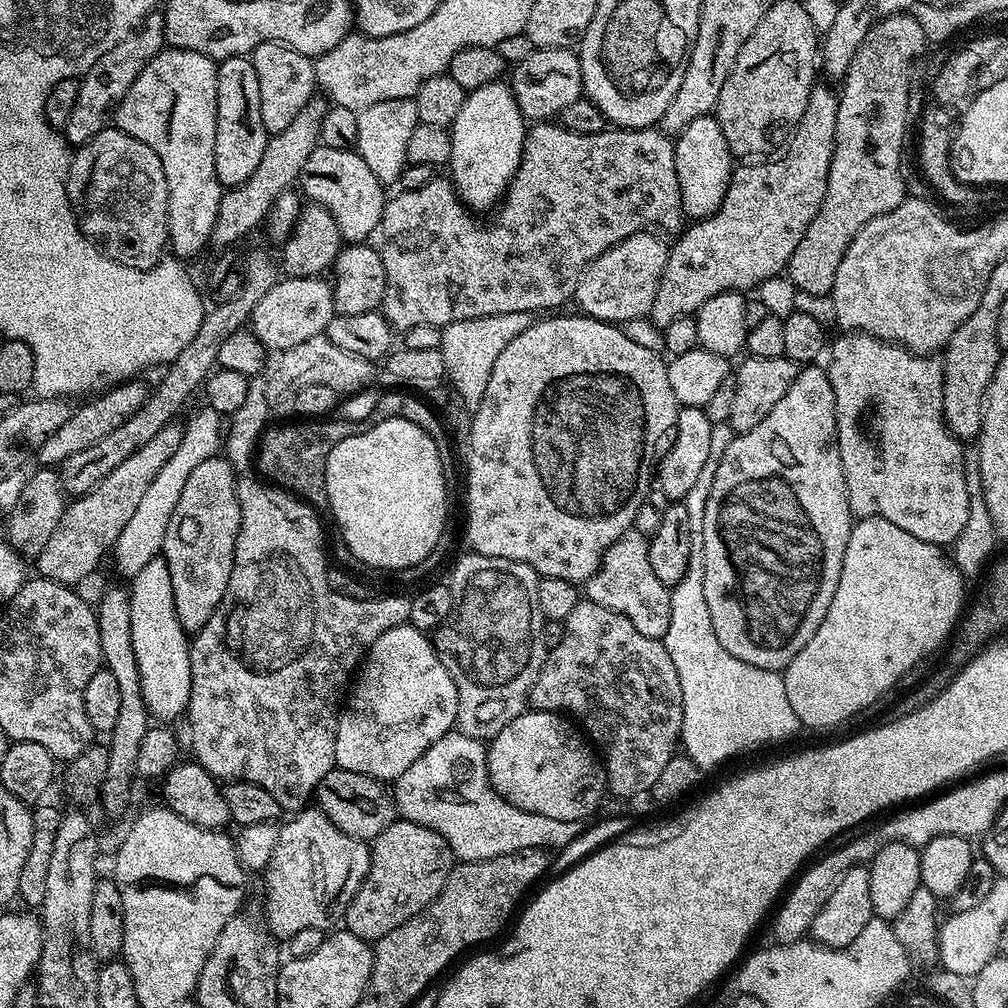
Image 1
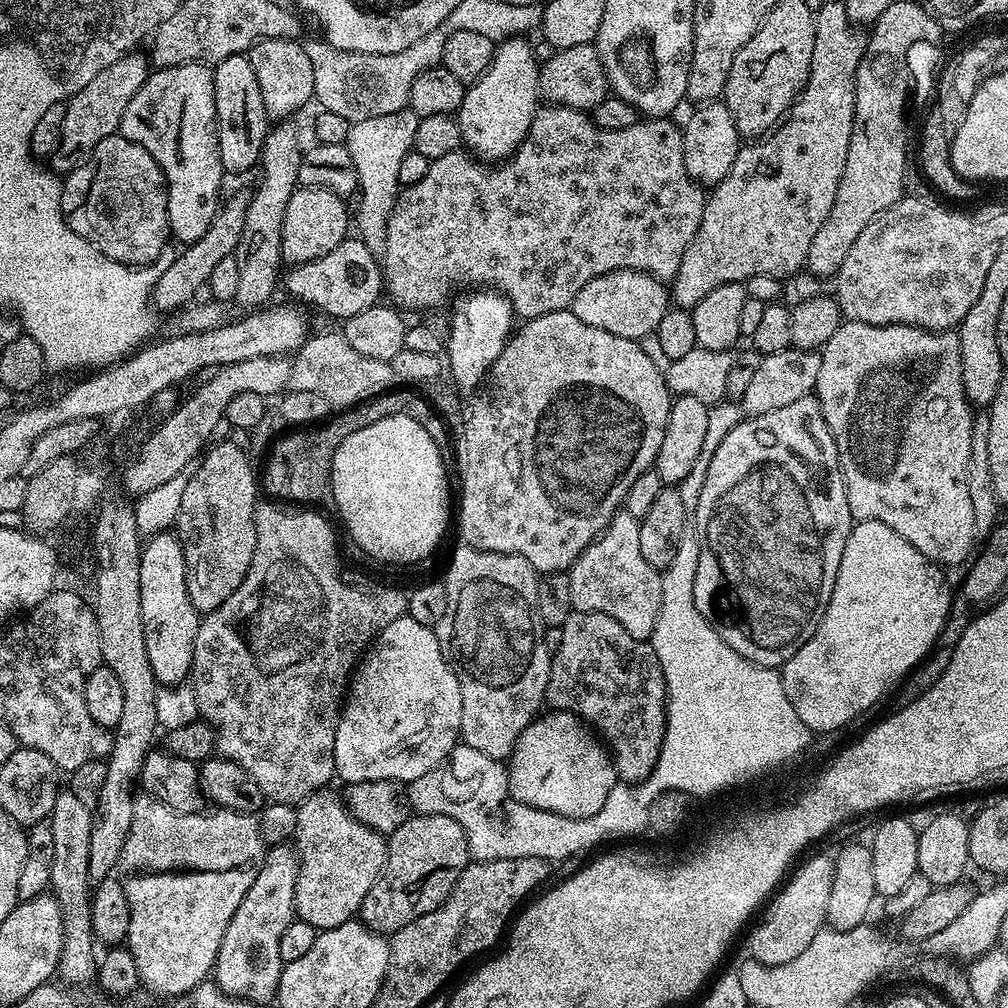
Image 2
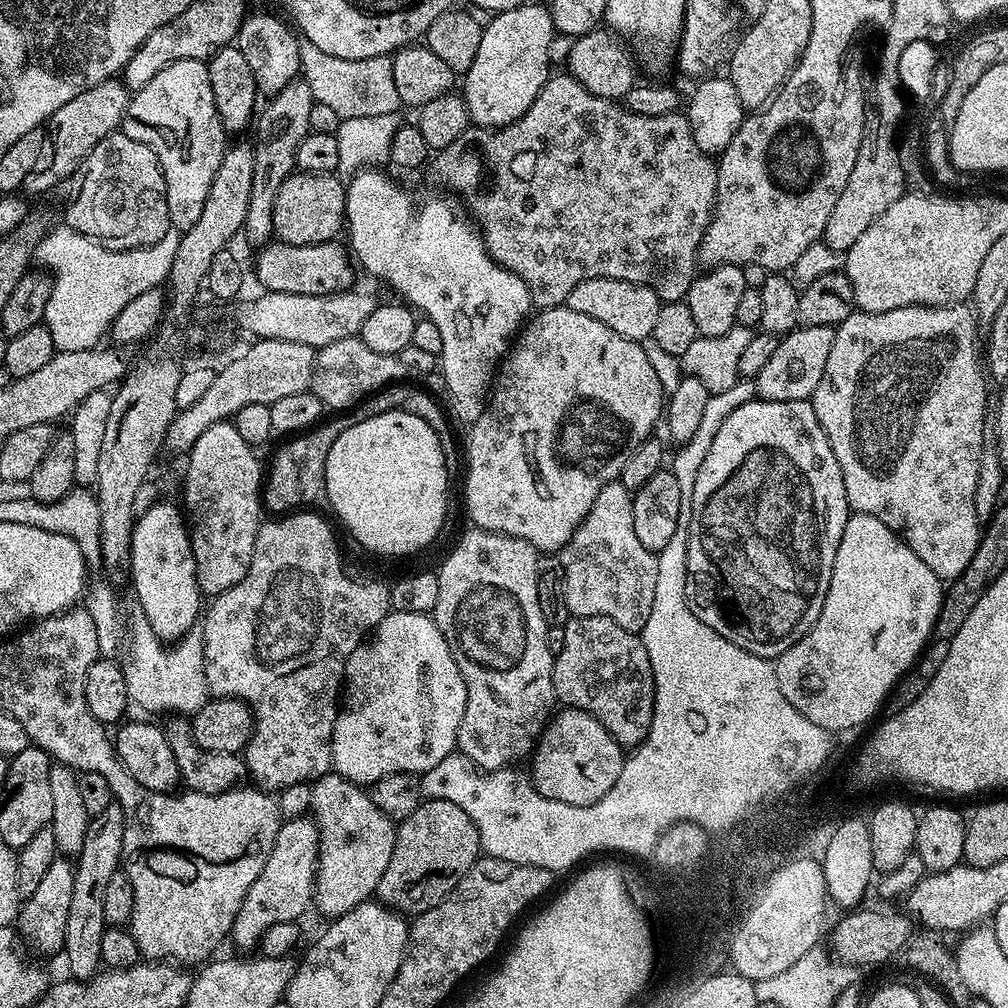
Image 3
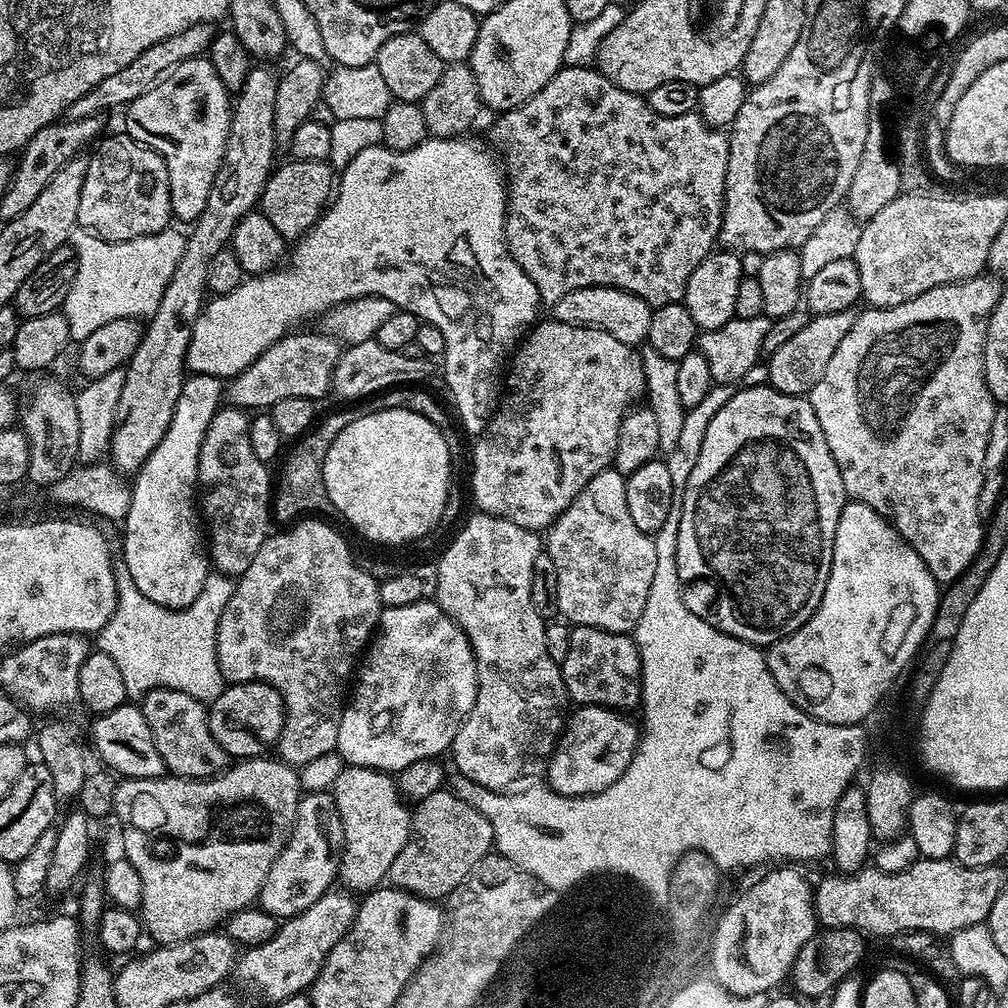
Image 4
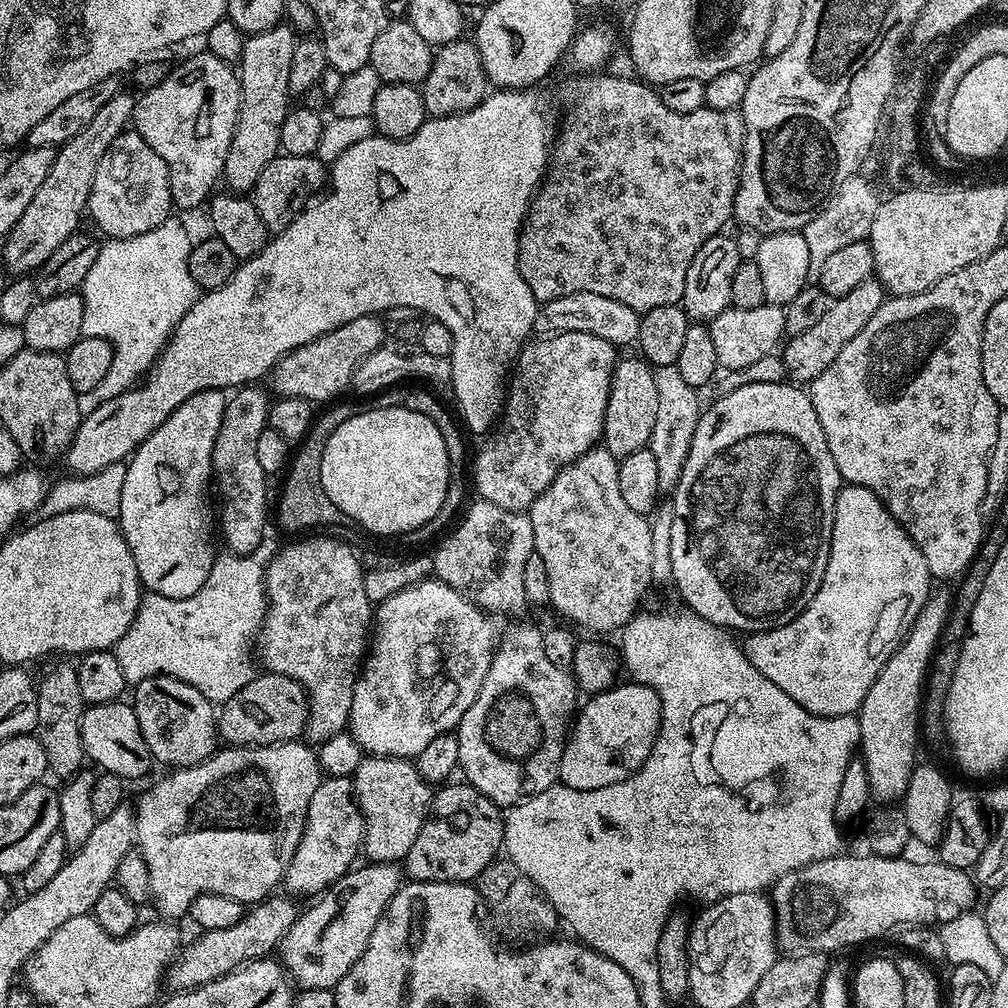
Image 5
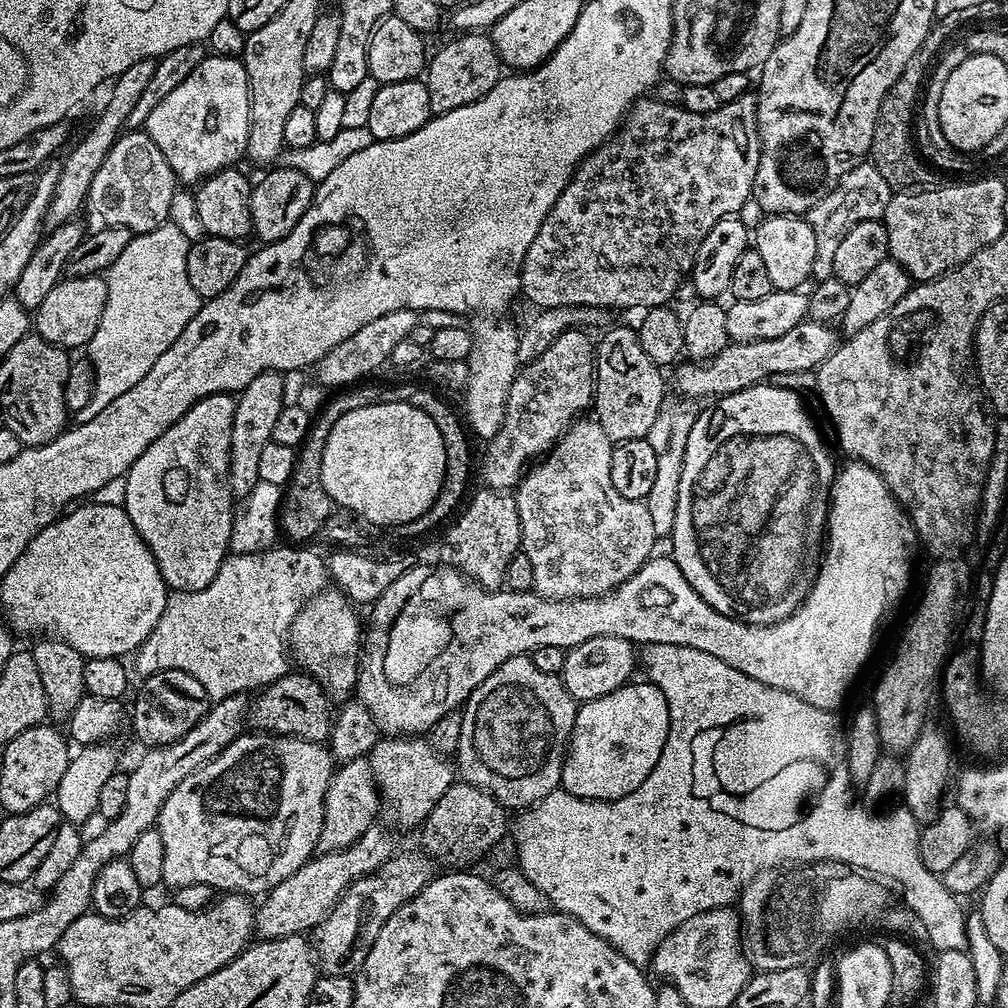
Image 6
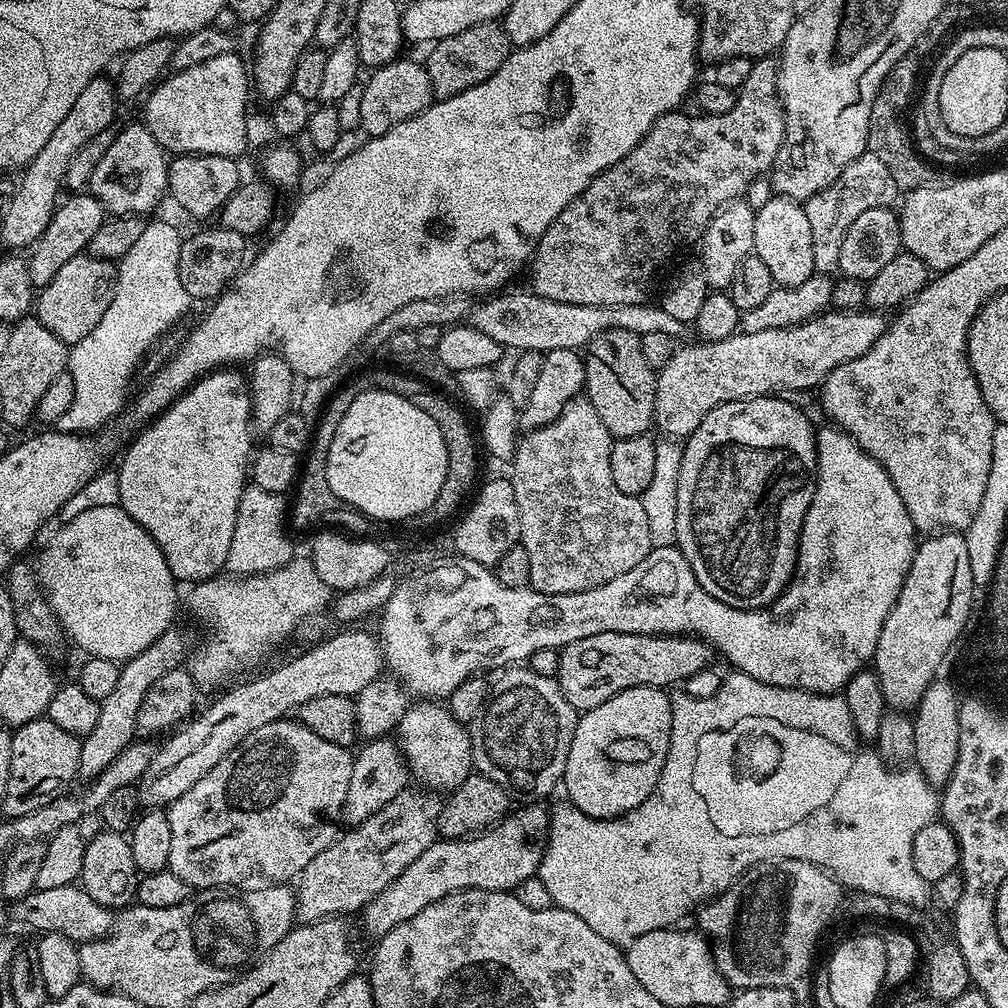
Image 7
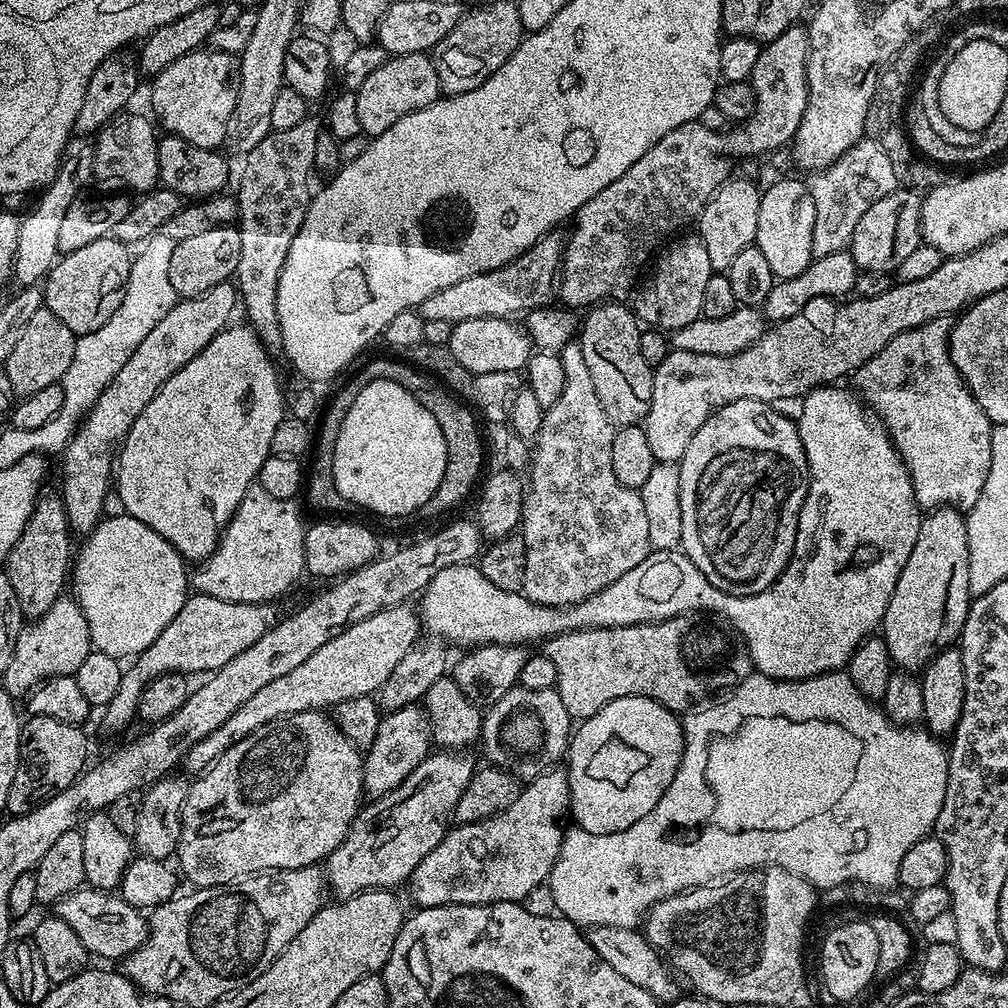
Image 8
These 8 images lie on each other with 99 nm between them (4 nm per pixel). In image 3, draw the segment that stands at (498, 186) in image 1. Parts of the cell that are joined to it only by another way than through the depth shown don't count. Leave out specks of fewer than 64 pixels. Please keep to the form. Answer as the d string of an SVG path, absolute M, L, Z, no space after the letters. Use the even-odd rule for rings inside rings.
M526 2L514 10L497 12L491 17L489 24L483 25L482 43L478 46L478 58L474 58L474 66L463 73L464 89L462 95L468 106L468 118L473 125L481 128L505 128L513 124L530 106L534 106L534 98L547 82L552 64L552 36L557 35L556 27L552 21L551 11L540 4Z

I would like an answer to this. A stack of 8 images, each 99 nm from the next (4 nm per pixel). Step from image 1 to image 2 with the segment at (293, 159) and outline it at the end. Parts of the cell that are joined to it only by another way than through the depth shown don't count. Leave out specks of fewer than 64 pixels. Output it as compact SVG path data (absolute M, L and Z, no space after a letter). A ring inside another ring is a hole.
M236 194L229 199L227 197L221 203L220 208L217 209L210 230L198 242L187 245L180 253L177 253L172 265L158 278L158 282L152 290L150 300L157 311L160 309L174 312L187 305L194 298L192 296L200 288L202 290L207 285L209 276L213 273L215 266L218 266L223 258L235 253L244 229L246 204L247 197L245 195Z

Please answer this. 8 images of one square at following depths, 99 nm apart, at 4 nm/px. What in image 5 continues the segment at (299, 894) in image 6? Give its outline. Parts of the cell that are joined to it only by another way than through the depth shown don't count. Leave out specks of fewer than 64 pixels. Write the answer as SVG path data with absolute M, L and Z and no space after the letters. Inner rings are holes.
M273 894L249 907L241 920L234 922L234 926L226 926L226 930L210 930L209 932L201 931L197 940L192 940L183 945L177 952L175 960L168 965L166 973L167 987L172 987L176 992L186 992L190 988L197 988L206 982L214 982L218 978L222 978L226 974L230 974L236 968L240 968L243 964L249 964L252 960L263 960L271 957L277 951L279 944L286 934L286 930L290 930L290 926L294 926L298 915L297 901L289 898L284 894Z

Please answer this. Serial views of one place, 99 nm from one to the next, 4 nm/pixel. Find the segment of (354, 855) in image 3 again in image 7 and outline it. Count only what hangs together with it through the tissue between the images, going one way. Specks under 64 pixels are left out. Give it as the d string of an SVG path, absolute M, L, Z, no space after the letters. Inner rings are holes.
M443 703L417 704L420 704L417 708L416 705L409 706L396 727L394 736L398 741L398 748L413 781L421 780L422 783L429 784L424 786L437 793L450 794L455 788L462 786L462 782L466 782L466 778L474 772L469 729L458 723Z

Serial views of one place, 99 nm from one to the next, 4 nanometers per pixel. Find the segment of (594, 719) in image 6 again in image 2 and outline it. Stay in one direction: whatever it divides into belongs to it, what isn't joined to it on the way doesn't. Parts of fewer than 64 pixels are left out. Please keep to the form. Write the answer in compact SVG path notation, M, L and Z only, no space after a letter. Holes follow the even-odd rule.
M548 710L537 715L535 720L531 720L522 729L512 746L512 754L506 761L506 767L508 788L512 791L515 800L526 806L534 806L538 810L562 814L566 818L582 818L590 814L598 814L610 790L618 783L614 757L602 743L601 737L593 734L589 725L574 713L559 710Z

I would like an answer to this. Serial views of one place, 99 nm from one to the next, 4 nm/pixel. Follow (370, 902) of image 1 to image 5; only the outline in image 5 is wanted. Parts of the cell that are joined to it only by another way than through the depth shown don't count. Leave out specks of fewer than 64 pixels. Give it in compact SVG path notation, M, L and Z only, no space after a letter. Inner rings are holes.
M467 782L445 783L435 789L432 807L414 846L404 855L403 871L409 881L472 882L501 855L504 846L504 816L501 805L486 798Z

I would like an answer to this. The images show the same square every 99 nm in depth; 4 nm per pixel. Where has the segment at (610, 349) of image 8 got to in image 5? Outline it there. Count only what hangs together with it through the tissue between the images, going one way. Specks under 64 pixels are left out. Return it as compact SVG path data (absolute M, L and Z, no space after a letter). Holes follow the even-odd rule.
M633 354L617 359L612 375L610 398L606 404L602 447L617 462L625 460L630 454L647 448L650 434L654 431L654 421L658 411L658 393L654 387L654 368L647 360Z

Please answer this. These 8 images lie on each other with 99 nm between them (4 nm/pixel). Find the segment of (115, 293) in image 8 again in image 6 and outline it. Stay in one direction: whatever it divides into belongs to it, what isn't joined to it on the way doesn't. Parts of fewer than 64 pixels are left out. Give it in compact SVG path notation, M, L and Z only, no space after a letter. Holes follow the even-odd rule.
M103 275L69 276L50 290L34 311L34 332L46 342L65 350L91 345L108 293Z

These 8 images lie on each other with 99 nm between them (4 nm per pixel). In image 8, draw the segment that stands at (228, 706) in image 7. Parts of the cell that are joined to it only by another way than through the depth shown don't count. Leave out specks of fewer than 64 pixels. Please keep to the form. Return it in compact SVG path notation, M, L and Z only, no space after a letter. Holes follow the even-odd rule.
M408 602L384 608L370 614L370 618L362 618L362 622L342 630L338 638L330 638L326 646L314 650L314 654L302 662L302 666L294 666L290 674L274 678L274 682L262 686L258 694L246 698L246 702L242 702L242 706L238 706L238 710L234 710L234 714L230 714L230 718L218 726L218 730L206 734L185 753L183 766L188 767L192 774L205 772L232 744L237 744L246 738L246 734L254 734L254 730L280 720L283 716L328 710L343 700L379 693L386 678L390 678L394 666L398 666L412 645L417 643L416 634L420 634L421 630L417 609Z

